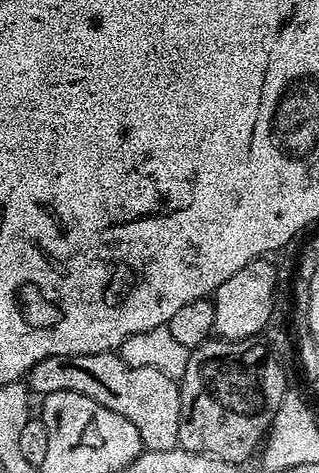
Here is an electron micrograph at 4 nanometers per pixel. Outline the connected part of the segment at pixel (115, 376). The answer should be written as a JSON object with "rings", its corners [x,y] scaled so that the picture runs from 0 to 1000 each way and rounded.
{"rings":[[[364,744],[310,751],[160,751],[97,776],[85,791],[85,814],[119,835],[235,827],[248,835],[273,835],[273,844],[298,844],[298,852],[411,886],[458,951],[524,953],[558,947],[567,825],[558,808],[511,793],[511,784],[486,784],[486,776],[411,776],[386,767]]]}

